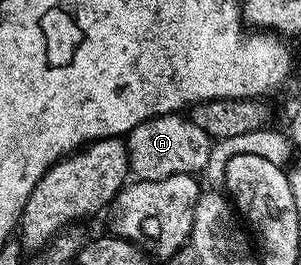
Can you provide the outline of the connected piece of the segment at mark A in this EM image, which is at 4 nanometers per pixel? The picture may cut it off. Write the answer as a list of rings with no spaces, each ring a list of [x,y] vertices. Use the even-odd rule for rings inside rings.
[[[181,113],[160,115],[143,121],[127,136],[129,169],[137,179],[159,181],[172,175],[196,176],[209,163],[214,144],[209,135]]]

